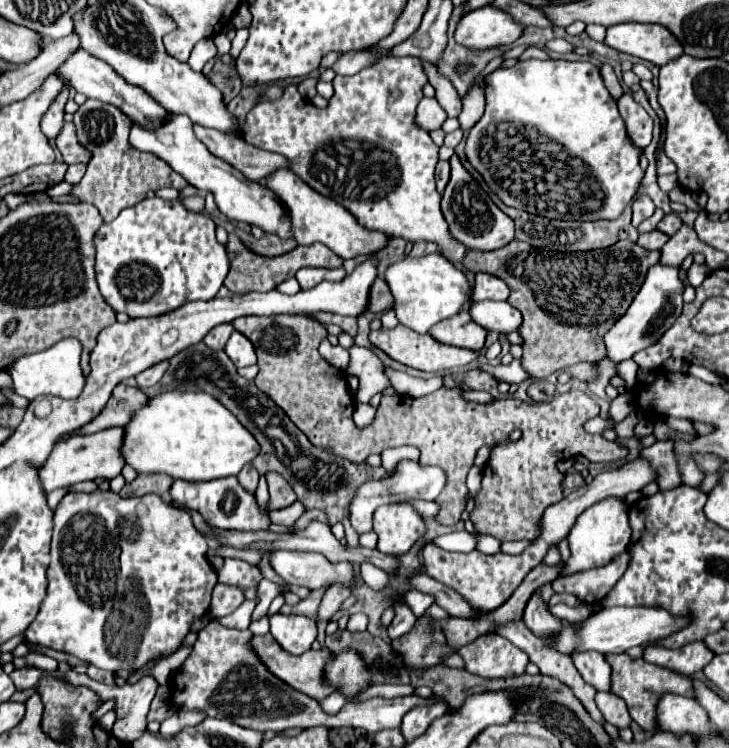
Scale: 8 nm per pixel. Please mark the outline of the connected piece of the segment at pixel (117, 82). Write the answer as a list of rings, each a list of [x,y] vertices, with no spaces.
[[[76,49],[58,69],[56,75],[66,81],[70,87],[74,87],[78,93],[86,95],[88,99],[100,99],[104,103],[112,103],[116,105],[122,113],[126,113],[130,119],[136,117],[136,121],[144,121],[144,125],[156,125],[156,121],[160,121],[160,117],[168,117],[166,109],[160,109],[160,105],[156,105],[152,101],[152,97],[148,97],[148,93],[144,93],[142,89],[136,89],[132,85],[128,85],[118,73],[114,73],[110,69],[108,63],[100,61],[98,57],[92,57],[88,51],[84,49]]]

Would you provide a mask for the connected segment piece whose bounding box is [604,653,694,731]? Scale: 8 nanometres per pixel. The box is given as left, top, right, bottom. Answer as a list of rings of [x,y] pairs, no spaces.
[[[604,655],[606,661],[612,665],[612,685],[610,685],[610,693],[618,695],[620,699],[626,701],[630,717],[642,727],[652,731],[656,727],[656,701],[660,699],[662,693],[676,693],[676,695],[684,695],[684,697],[692,697],[692,683],[688,677],[680,675],[680,673],[672,673],[672,669],[666,667],[658,667],[652,663],[646,663],[644,659],[632,659],[628,655]]]

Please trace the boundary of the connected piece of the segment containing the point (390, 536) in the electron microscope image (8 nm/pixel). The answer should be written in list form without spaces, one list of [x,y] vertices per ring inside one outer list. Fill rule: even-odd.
[[[384,505],[374,513],[374,531],[378,533],[378,551],[404,555],[426,535],[426,523],[412,505]]]

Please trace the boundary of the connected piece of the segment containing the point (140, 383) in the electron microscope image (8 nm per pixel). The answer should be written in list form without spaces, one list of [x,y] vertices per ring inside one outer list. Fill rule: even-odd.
[[[162,361],[160,365],[154,365],[152,369],[146,369],[144,373],[136,375],[136,387],[144,389],[144,387],[152,387],[160,381],[160,377],[164,375],[164,369],[168,367],[168,361]]]

